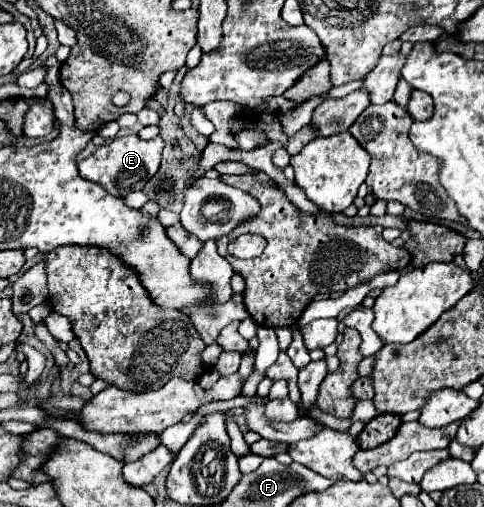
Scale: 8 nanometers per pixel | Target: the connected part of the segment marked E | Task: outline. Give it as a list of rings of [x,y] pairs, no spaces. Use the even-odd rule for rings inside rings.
[[[139,135],[115,137],[109,145],[101,145],[91,157],[77,163],[79,175],[87,181],[99,183],[105,191],[109,191],[115,197],[125,197],[131,191],[141,191],[145,183],[157,173],[163,145],[165,143],[161,137],[155,137],[151,141],[143,141]]]

